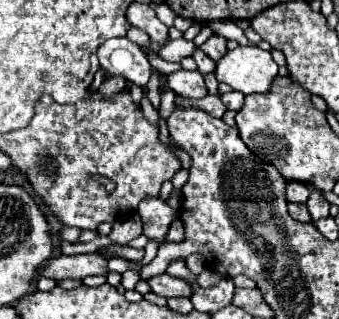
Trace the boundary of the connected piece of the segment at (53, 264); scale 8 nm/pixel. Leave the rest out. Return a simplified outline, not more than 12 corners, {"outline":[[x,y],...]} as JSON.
{"outline":[[92,254],[58,256],[44,276],[54,280],[108,274],[108,258]]}

